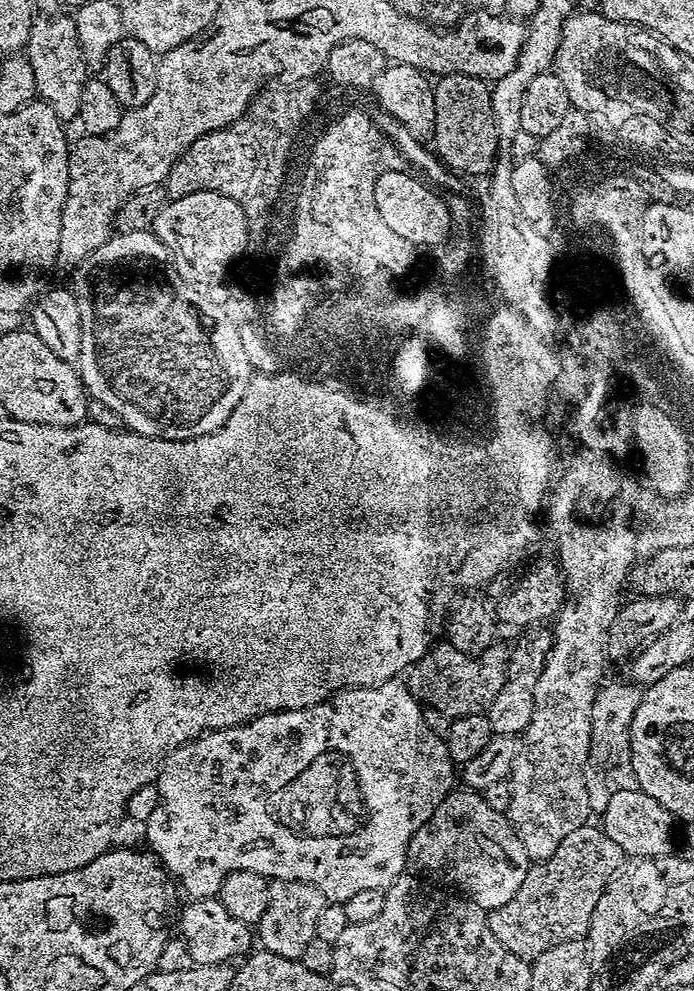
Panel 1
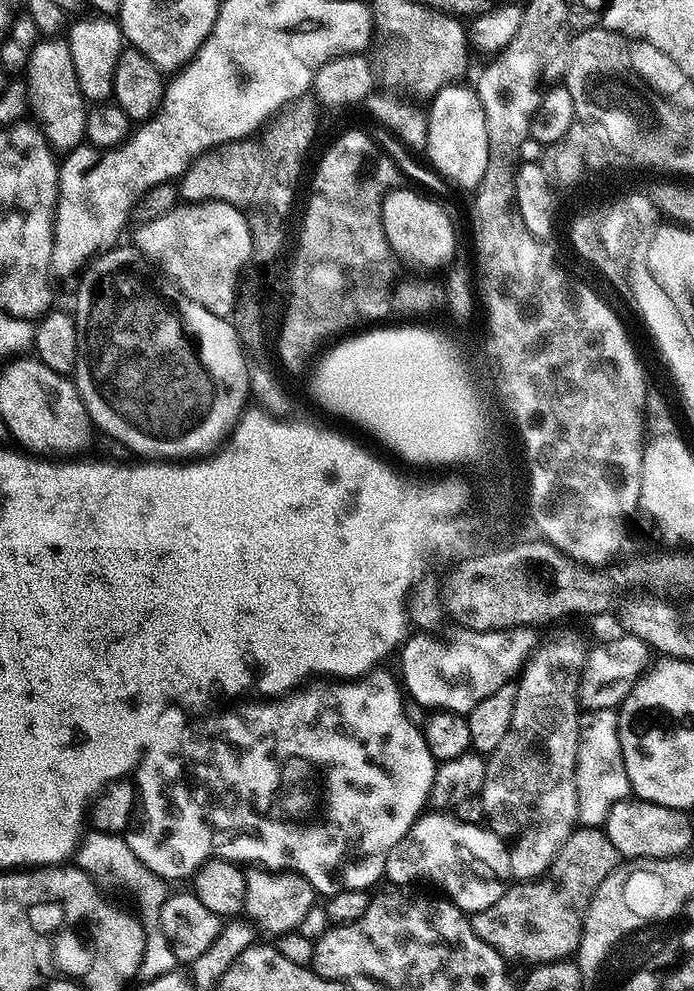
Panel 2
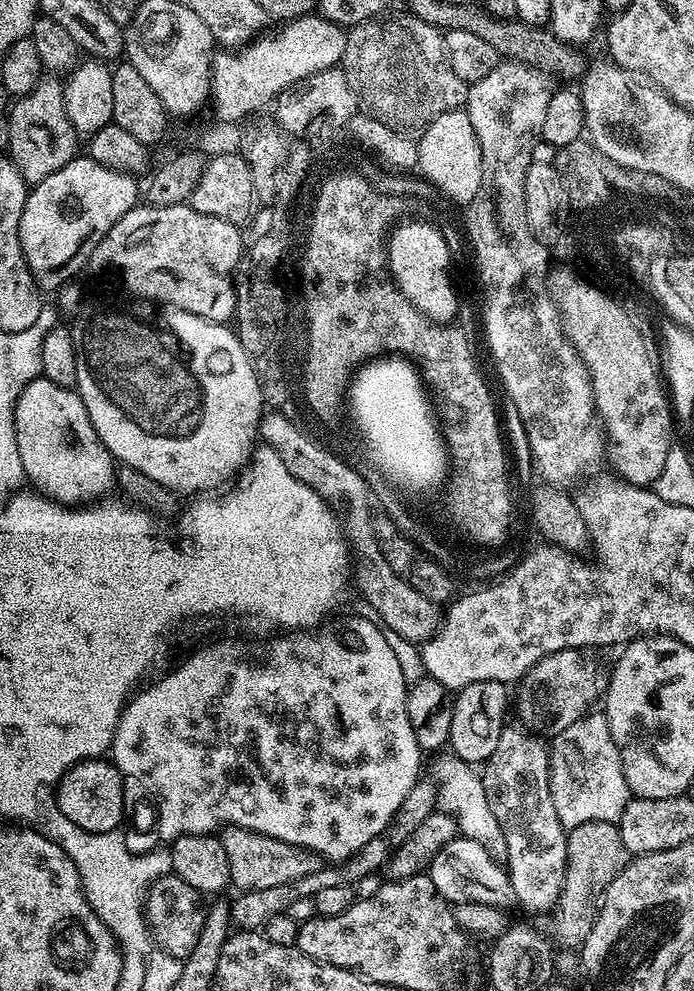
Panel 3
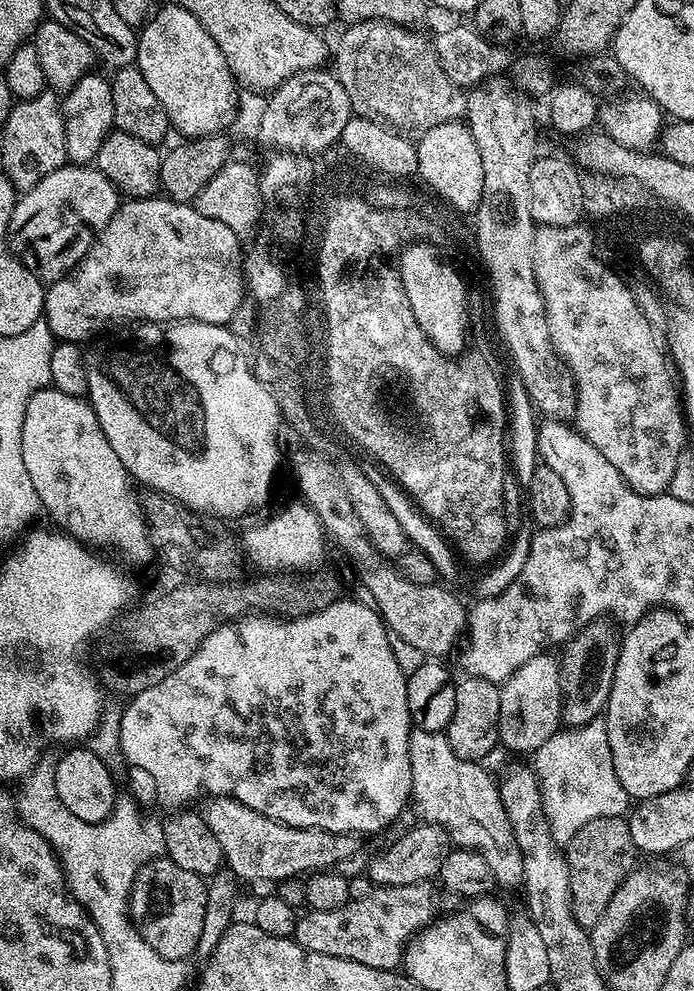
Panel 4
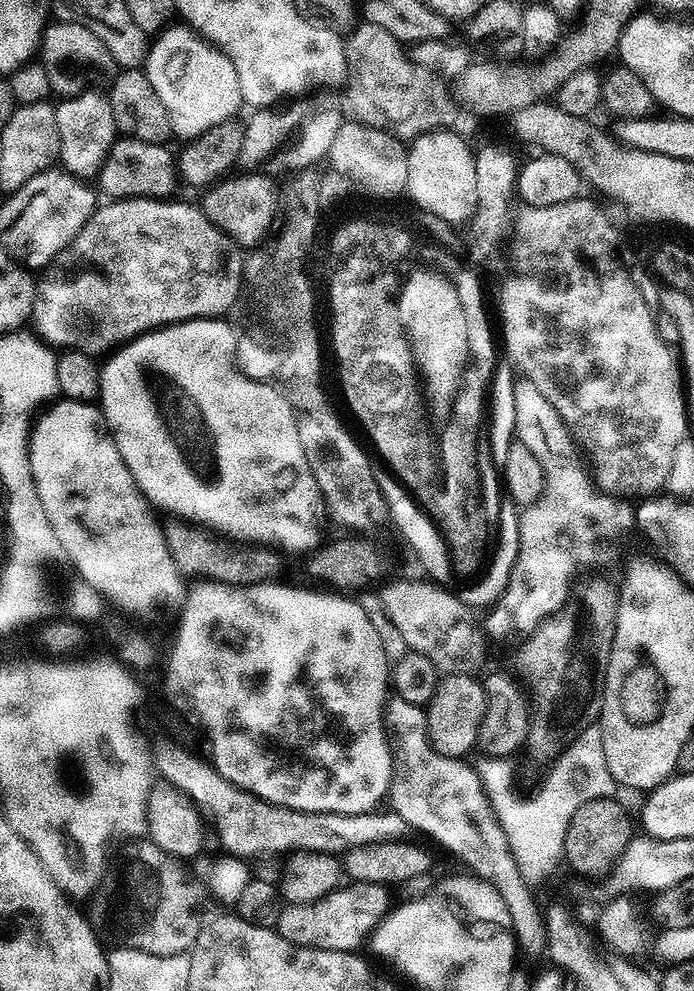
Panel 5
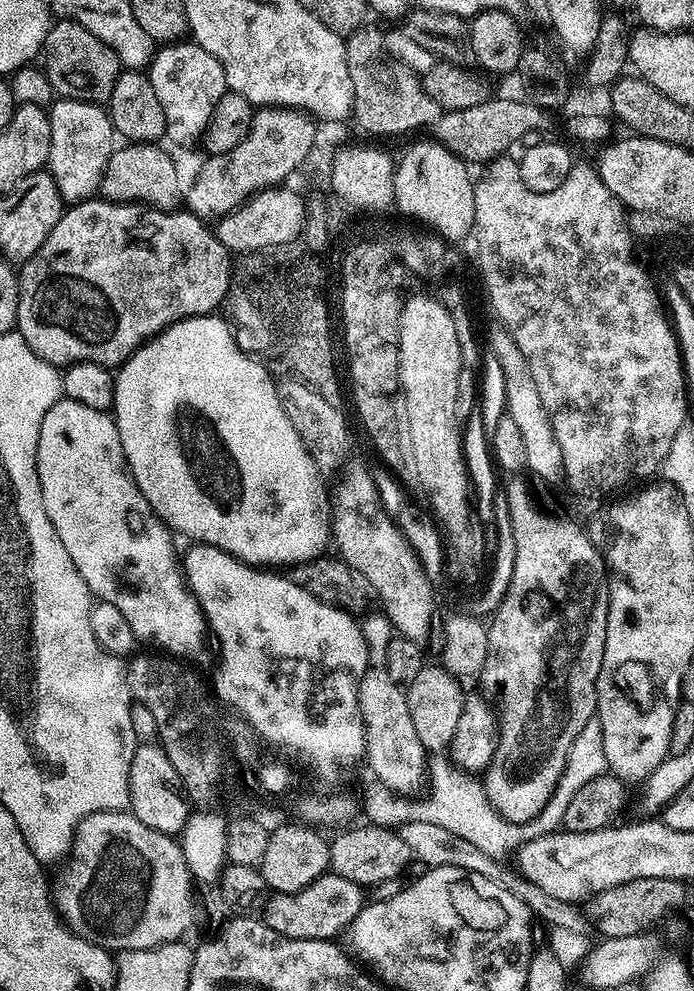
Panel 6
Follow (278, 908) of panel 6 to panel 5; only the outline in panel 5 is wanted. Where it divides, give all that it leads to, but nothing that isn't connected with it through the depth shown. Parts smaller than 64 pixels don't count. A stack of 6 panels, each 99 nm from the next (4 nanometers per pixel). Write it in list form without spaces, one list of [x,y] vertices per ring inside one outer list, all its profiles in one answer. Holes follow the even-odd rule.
[[[352,882],[347,886],[338,887],[309,904],[288,904],[284,908],[281,907],[276,917],[276,931],[291,944],[303,948],[321,948],[335,952],[359,949],[358,946],[363,938],[365,941],[389,911],[389,889],[383,884],[359,882]]]

